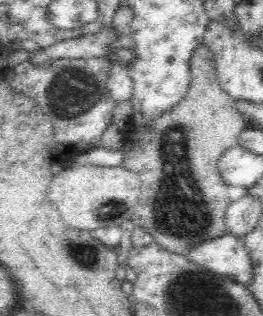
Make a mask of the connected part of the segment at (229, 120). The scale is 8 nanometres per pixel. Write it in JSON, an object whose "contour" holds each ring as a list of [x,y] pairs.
{"contour":[[[201,41],[193,49],[189,72],[191,72],[191,83],[185,97],[174,105],[173,109],[165,111],[159,119],[147,125],[147,132],[143,133],[143,142],[129,144],[125,141],[121,149],[123,154],[121,166],[136,173],[141,183],[141,208],[131,221],[135,227],[143,226],[159,246],[179,255],[187,254],[196,244],[227,234],[225,217],[231,201],[228,187],[219,175],[217,165],[221,155],[229,147],[238,144],[237,135],[246,128],[243,116],[237,111],[234,101],[219,85],[215,85],[216,63],[213,52],[206,43]]]}

